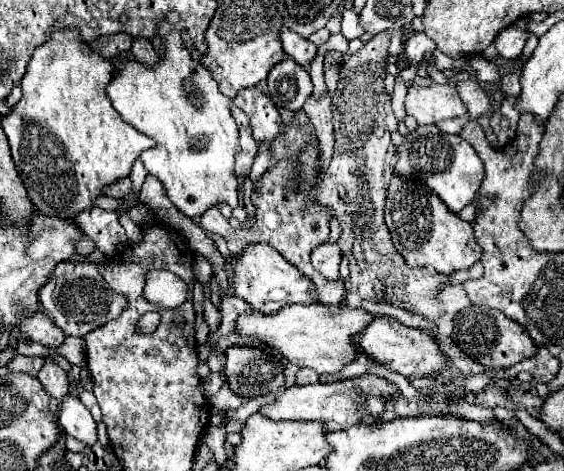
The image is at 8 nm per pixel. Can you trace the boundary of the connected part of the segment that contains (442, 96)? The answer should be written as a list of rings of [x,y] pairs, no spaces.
[[[413,84],[407,90],[405,110],[417,124],[435,124],[445,118],[463,118],[467,108],[449,84],[431,84],[427,88]]]

